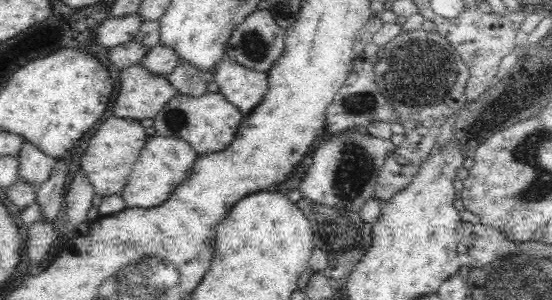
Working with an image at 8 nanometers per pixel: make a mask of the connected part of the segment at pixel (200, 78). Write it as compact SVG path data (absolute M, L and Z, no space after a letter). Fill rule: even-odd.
M190 61L180 62L177 65L167 75L171 84L176 87L176 94L182 93L194 97L203 96L208 92L208 86L216 82L216 66L210 68L210 70L199 70Z

